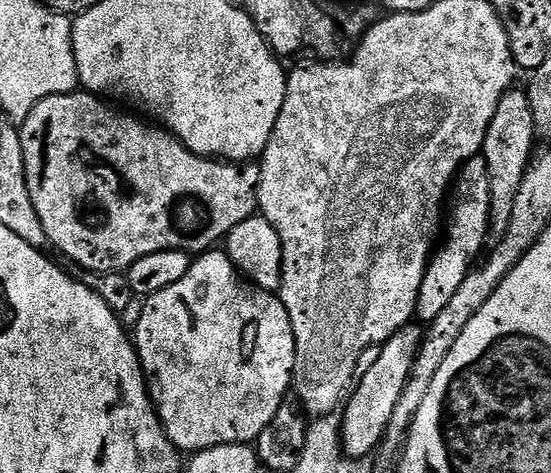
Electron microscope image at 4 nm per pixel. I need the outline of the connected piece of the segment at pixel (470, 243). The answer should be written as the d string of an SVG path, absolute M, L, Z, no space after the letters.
M482 156L474 157L461 166L450 190L450 206L451 202L452 211L449 214L447 211L446 214L446 233L443 235L442 245L433 253L432 260L428 263L428 271L422 280L416 305L415 317L421 318L419 321L424 324L433 322L438 312L442 312L446 304L450 304L454 292L458 292L462 285L462 280L466 280L468 273L477 265L476 257L485 253L484 245L490 242L490 192L486 160Z

